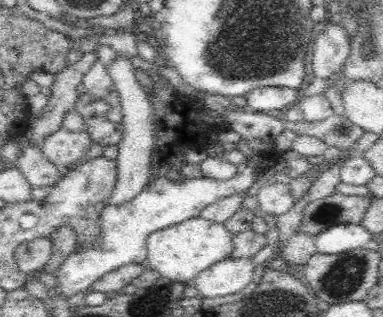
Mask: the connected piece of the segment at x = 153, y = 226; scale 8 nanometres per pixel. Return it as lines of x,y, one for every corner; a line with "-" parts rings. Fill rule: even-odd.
274,148
272,151
260,152
259,156
246,157
246,160
237,166
237,176
232,180
220,180
220,179
208,179
203,176
200,179
184,179
175,180
168,179
168,176
161,175
156,179
150,178
148,180
147,187
136,196
132,198
130,202
124,202
122,206
114,206
108,204
102,211
99,218
99,239
95,243
86,243
85,245
76,245
75,249
70,253
70,256
59,266
59,269
53,274
56,278
56,292
60,294
62,298
68,301
68,298
80,294
80,292
86,292
90,290
92,284
97,280
100,280
104,275
119,269
121,266
134,263
141,265
144,260
147,260
147,236
156,232
168,228
168,226
174,226
180,224
189,218
200,217
200,212
214,204
217,200
222,198
228,198
233,194
246,191
252,186
256,176
266,172
270,169
271,165
278,162
280,159
280,151

